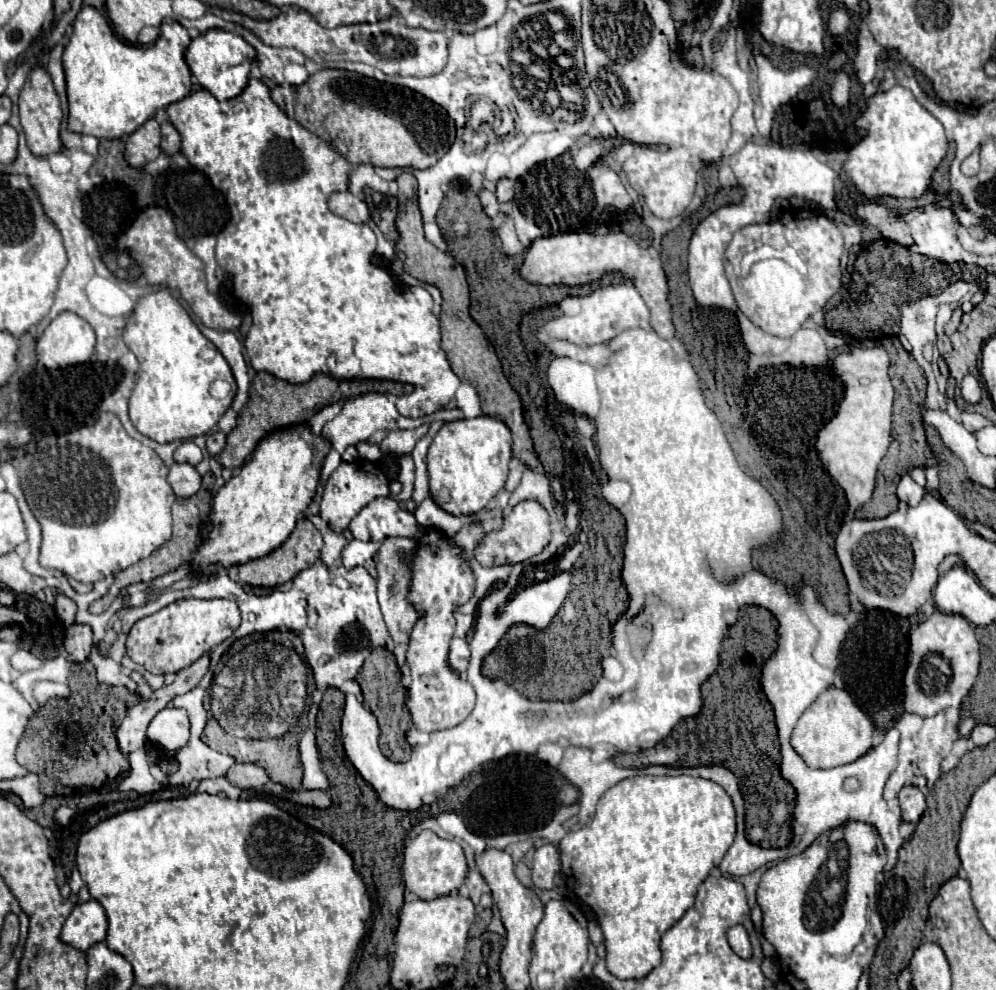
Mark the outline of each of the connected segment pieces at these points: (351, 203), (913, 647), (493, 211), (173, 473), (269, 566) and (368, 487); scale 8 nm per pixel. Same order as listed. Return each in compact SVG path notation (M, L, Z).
M350 192L332 194L330 200L328 200L328 206L336 216L342 216L342 218L354 222L354 224L370 222L368 206L362 200L358 200L356 196L352 196Z
M936 610L926 622L910 630L910 664L904 674L904 710L918 716L936 716L938 712L950 706L960 706L974 686L978 666L980 666L980 650L970 622L960 614L946 614Z
M480 190L478 192L478 198L480 198L480 202L482 202L482 208L484 208L484 212L490 216L490 218L496 218L498 216L498 200L496 200L496 196L492 194L492 192L488 192L488 190Z
M172 464L168 470L168 484L176 496L188 498L200 490L200 474L190 464Z
M300 518L296 522L296 528L294 532L288 536L288 540L278 546L274 552L270 552L268 556L264 558L256 558L256 560L250 560L246 564L236 564L236 566L230 566L228 568L228 576L230 580L234 582L240 582L240 584L250 584L250 586L280 586L284 582L290 582L298 572L302 572L304 568L310 568L318 556L320 556L320 550L322 550L322 536L320 532L314 528L314 524L308 520L308 518Z
M354 460L354 462L342 462L332 476L328 478L328 482L324 484L324 496L320 502L320 518L338 534L342 534L344 530L348 530L348 524L352 522L352 518L366 506L370 504L374 498L378 496L386 496L390 494L388 488L388 478L384 476L384 472L370 460Z

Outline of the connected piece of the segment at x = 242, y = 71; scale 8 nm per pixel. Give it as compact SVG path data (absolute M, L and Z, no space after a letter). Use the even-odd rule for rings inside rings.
M220 28L206 30L204 34L196 36L186 48L186 64L190 72L196 76L200 86L206 88L210 94L214 94L214 98L220 102L230 100L244 90L254 58L256 58L254 48L242 36Z

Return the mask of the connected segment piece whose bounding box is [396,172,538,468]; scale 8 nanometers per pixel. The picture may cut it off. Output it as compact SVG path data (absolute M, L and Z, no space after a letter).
M402 172L398 178L398 218L396 218L396 228L398 228L398 242L396 248L400 252L406 254L404 260L404 270L418 278L420 282L426 284L434 284L440 292L442 292L442 350L446 352L452 370L458 374L458 378L468 380L470 384L474 384L480 402L482 402L482 410L486 416L498 418L502 420L510 430L512 430L512 454L524 462L530 468L538 466L538 456L534 452L532 446L532 438L528 432L528 426L522 422L522 408L520 408L520 398L514 392L514 388L508 384L504 372L502 372L502 364L496 358L494 348L490 346L490 342L486 340L482 328L472 320L468 306L470 306L470 292L468 292L468 284L466 284L466 274L464 268L452 258L452 254L446 254L442 250L438 250L434 244L430 244L424 236L424 228L422 228L422 216L420 216L420 208L418 208L418 182L410 172Z

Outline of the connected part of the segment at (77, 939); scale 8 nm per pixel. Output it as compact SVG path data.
M96 900L78 902L62 926L60 940L78 950L88 950L106 938L106 928L106 912Z

